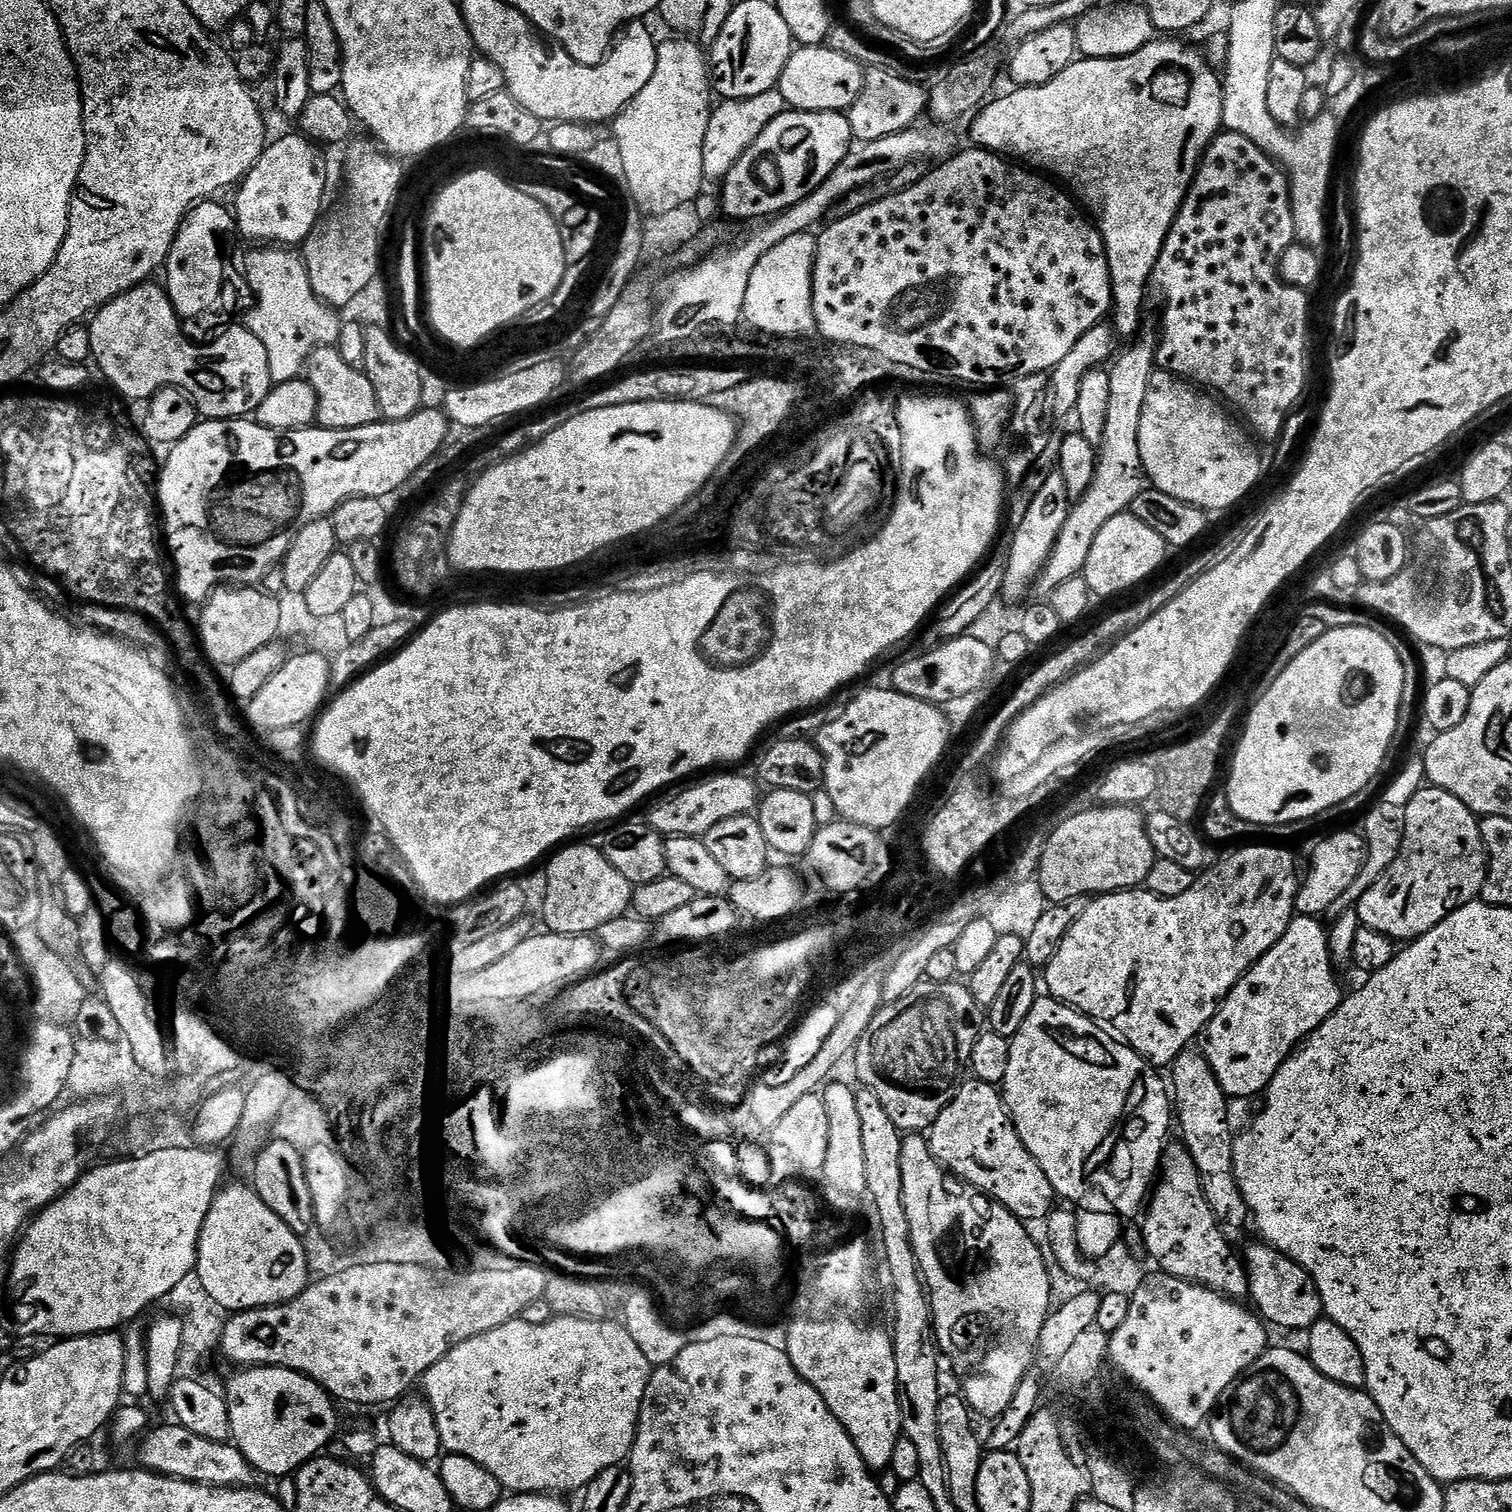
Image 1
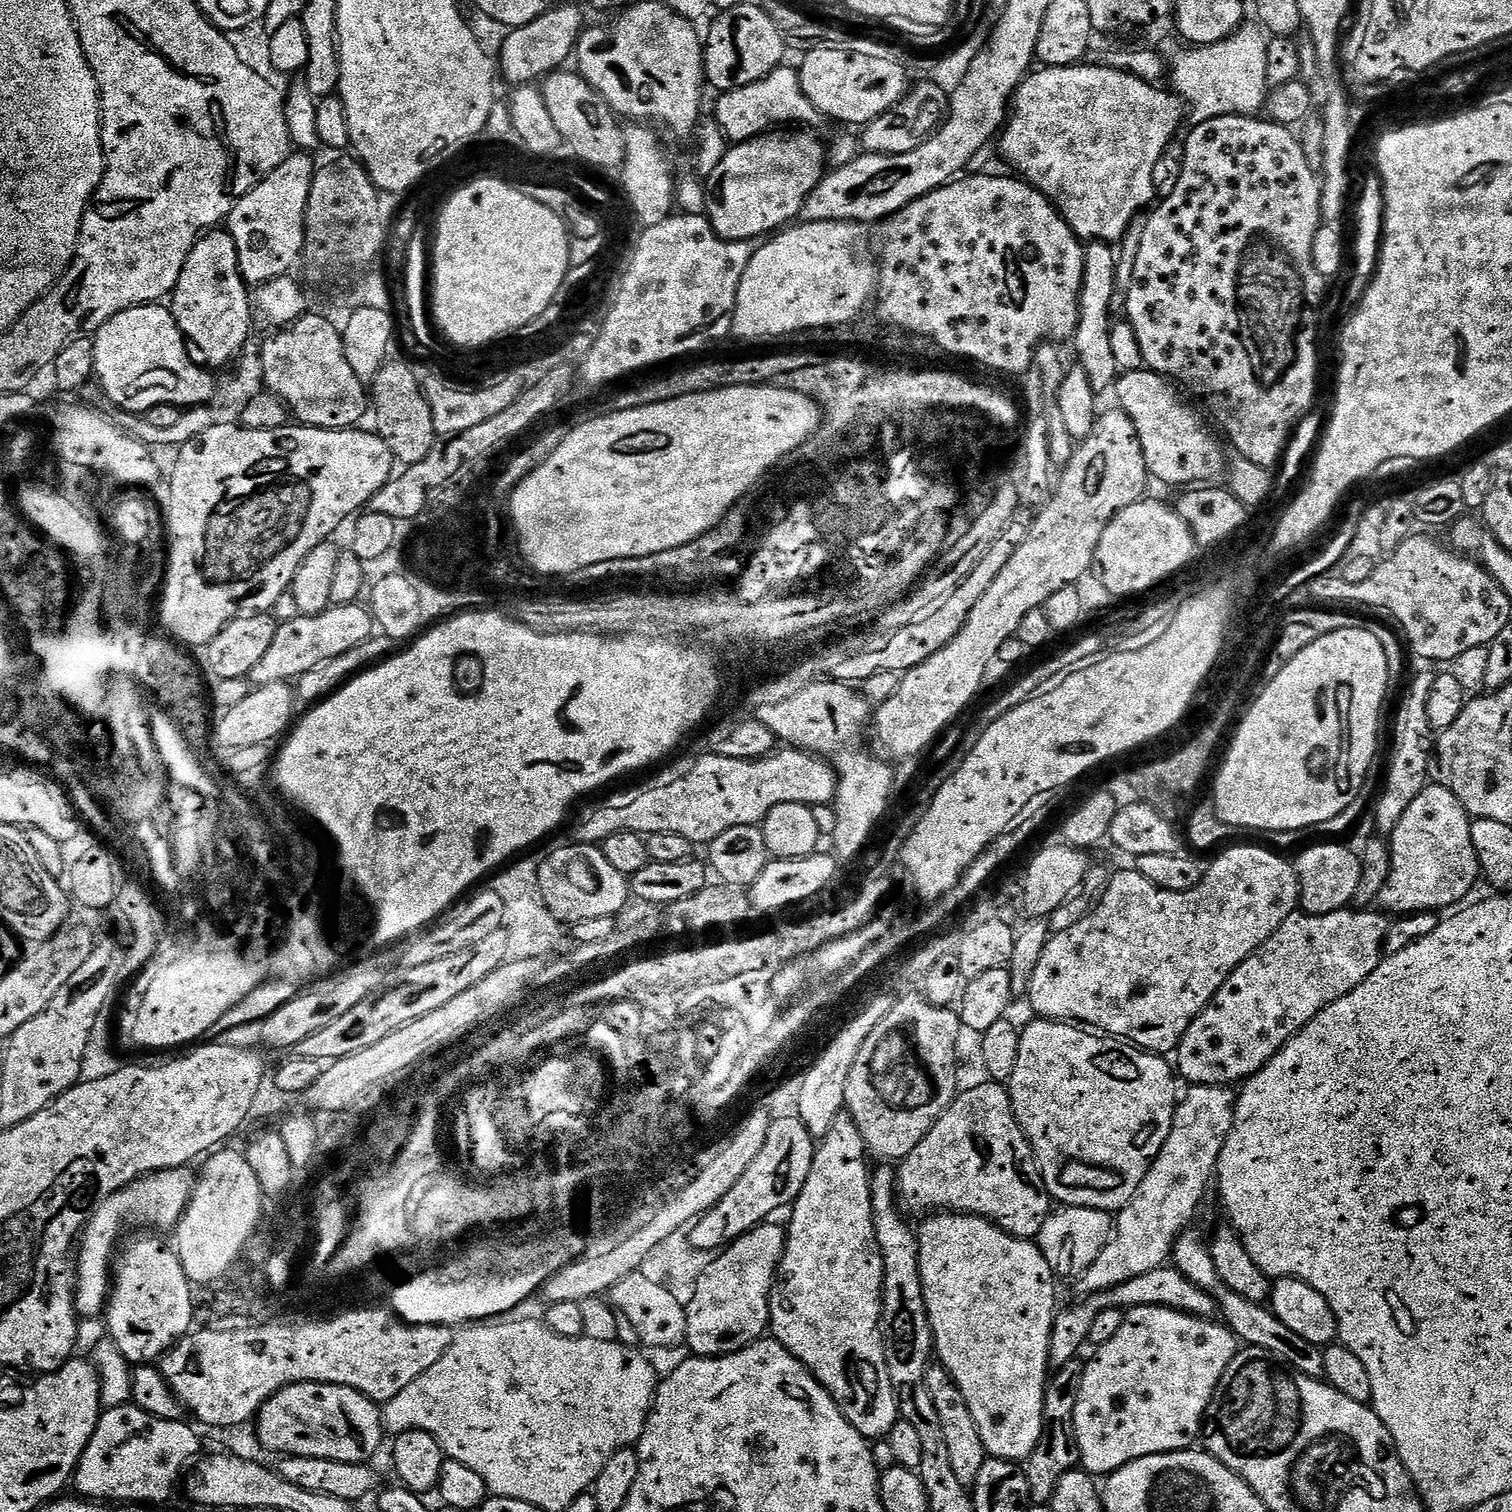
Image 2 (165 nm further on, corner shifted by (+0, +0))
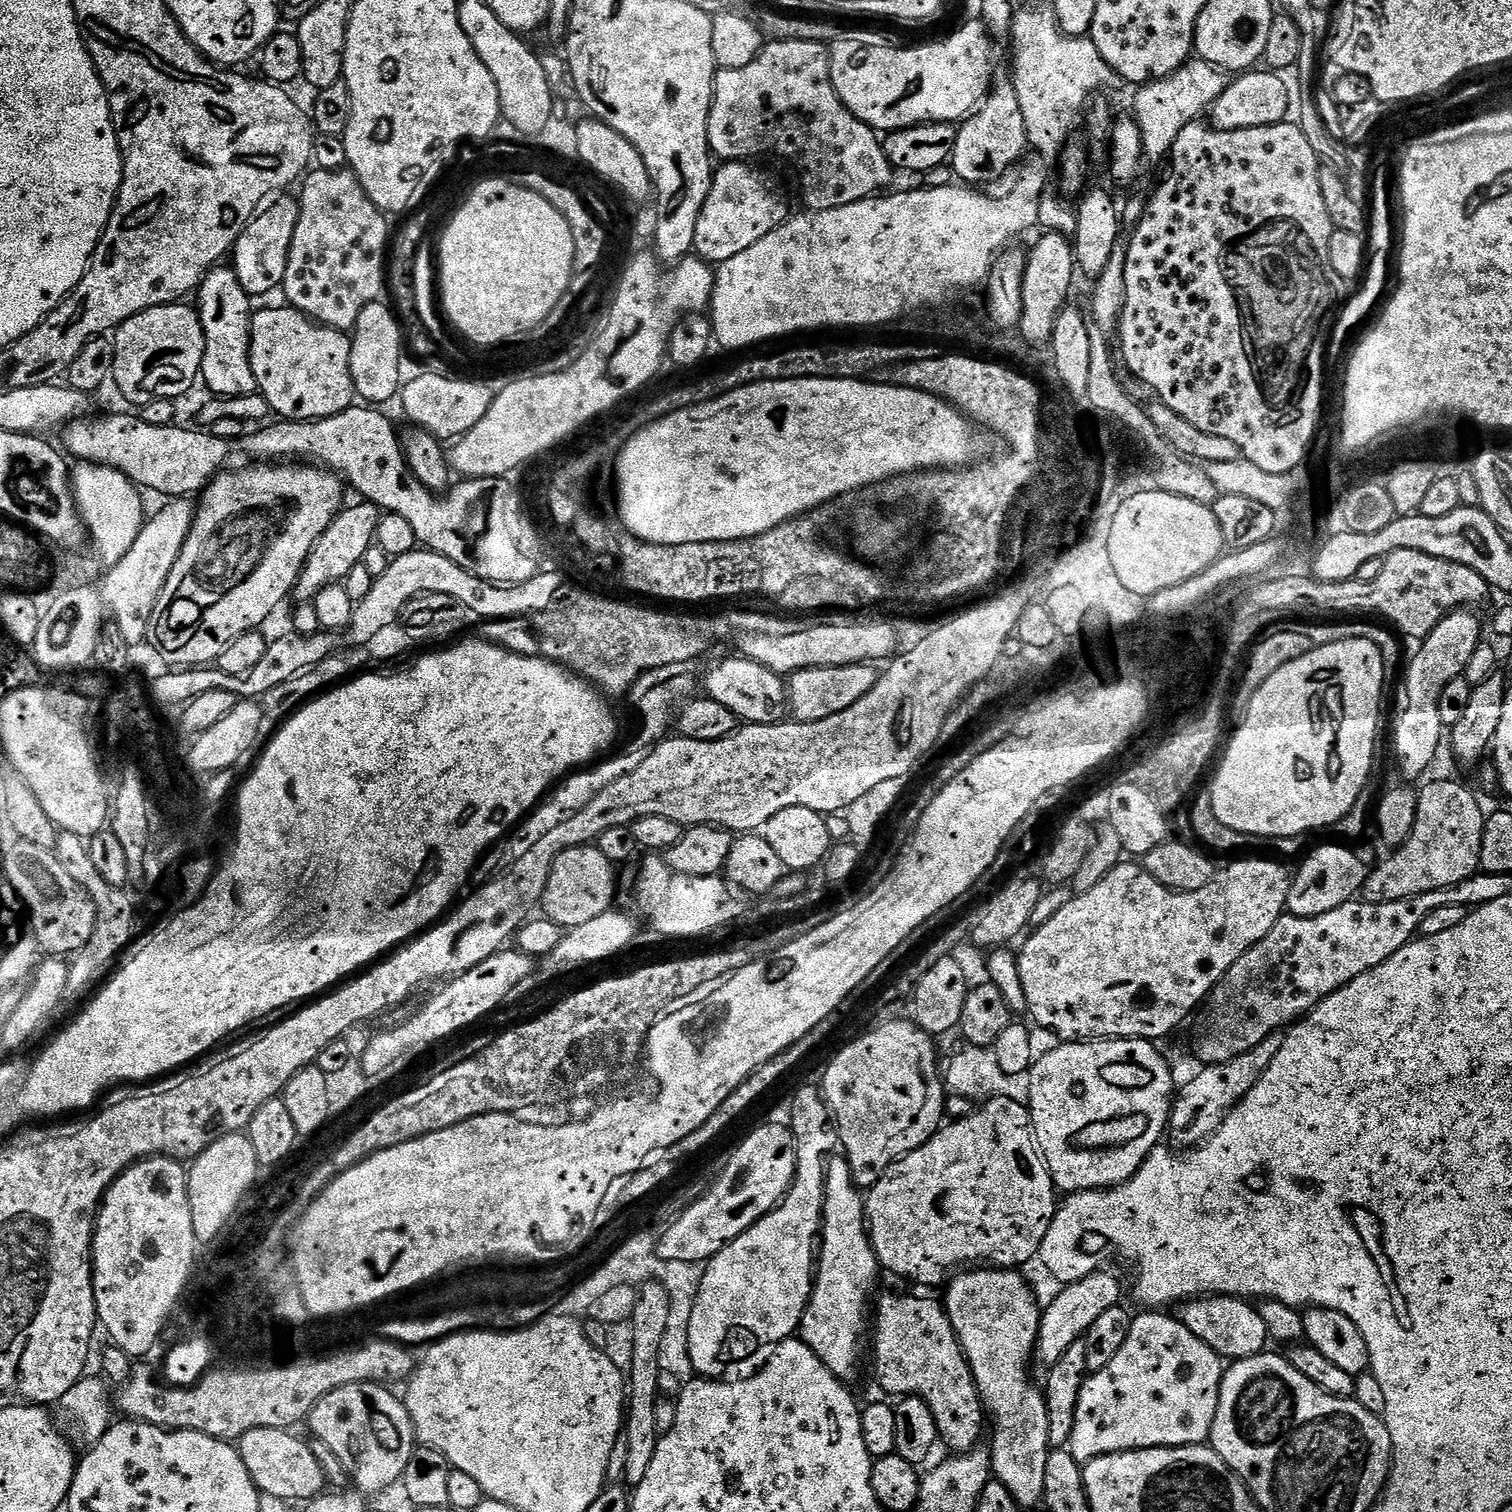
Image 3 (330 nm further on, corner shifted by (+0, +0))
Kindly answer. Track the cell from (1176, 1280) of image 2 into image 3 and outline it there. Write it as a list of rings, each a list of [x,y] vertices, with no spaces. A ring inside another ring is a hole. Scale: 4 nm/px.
[[[1234,1296],[1197,1297],[1185,1301],[1178,1318],[1196,1338],[1206,1342],[1224,1360],[1244,1360],[1260,1355],[1269,1343],[1268,1332],[1257,1309],[1249,1301]]]

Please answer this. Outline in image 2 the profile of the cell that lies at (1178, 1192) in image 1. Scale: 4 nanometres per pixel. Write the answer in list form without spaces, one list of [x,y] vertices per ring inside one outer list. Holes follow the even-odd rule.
[[[1192,1231],[1181,1232],[1180,1237],[1176,1240],[1176,1246],[1172,1250],[1171,1263],[1194,1286],[1200,1287],[1202,1291],[1208,1292],[1213,1297],[1223,1323],[1227,1324],[1228,1329],[1236,1335],[1237,1341],[1249,1348],[1266,1350],[1277,1361],[1291,1366],[1295,1371],[1315,1380],[1321,1379],[1324,1375],[1324,1348],[1314,1342],[1306,1342],[1306,1338],[1294,1334],[1294,1330],[1290,1330],[1290,1326],[1286,1326],[1286,1322],[1282,1322],[1272,1313],[1271,1307],[1244,1298],[1241,1294],[1228,1288],[1220,1280],[1218,1270],[1215,1269],[1209,1241],[1207,1239],[1204,1241],[1198,1233]]]

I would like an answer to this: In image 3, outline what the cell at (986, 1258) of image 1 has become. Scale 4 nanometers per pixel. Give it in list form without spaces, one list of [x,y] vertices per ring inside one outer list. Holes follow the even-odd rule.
[[[995,1266],[957,1271],[947,1281],[948,1293],[942,1296],[942,1303],[968,1359],[980,1401],[990,1417],[995,1479],[1014,1494],[1021,1509],[1028,1510],[1044,1499],[1050,1445],[1044,1394],[1037,1385],[1036,1388],[1032,1385],[1027,1372],[1028,1363],[1034,1360],[1042,1308],[1036,1305],[1035,1294],[1020,1274]]]

